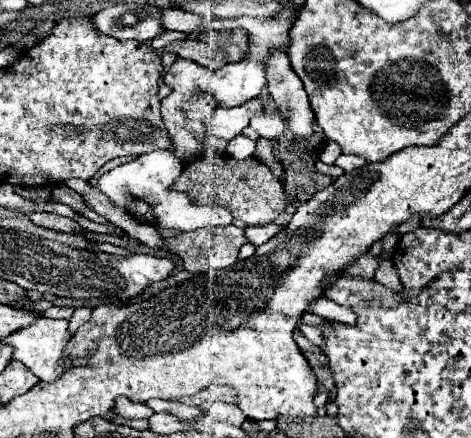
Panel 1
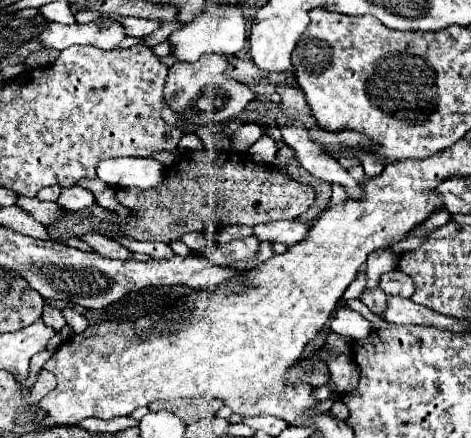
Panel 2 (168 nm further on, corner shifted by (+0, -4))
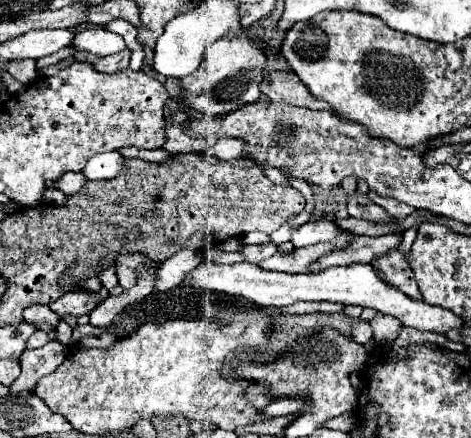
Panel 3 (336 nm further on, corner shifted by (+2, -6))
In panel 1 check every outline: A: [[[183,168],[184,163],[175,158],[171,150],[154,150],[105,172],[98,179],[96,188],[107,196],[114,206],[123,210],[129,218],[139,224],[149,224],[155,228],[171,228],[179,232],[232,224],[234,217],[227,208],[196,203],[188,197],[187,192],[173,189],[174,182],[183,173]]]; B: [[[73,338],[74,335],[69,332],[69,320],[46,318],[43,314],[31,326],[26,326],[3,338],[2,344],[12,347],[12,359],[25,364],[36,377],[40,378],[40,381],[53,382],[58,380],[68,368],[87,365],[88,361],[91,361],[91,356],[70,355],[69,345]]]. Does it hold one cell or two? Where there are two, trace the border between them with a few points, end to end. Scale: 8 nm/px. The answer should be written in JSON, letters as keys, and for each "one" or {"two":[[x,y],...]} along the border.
{"A":"one","B":"one"}

